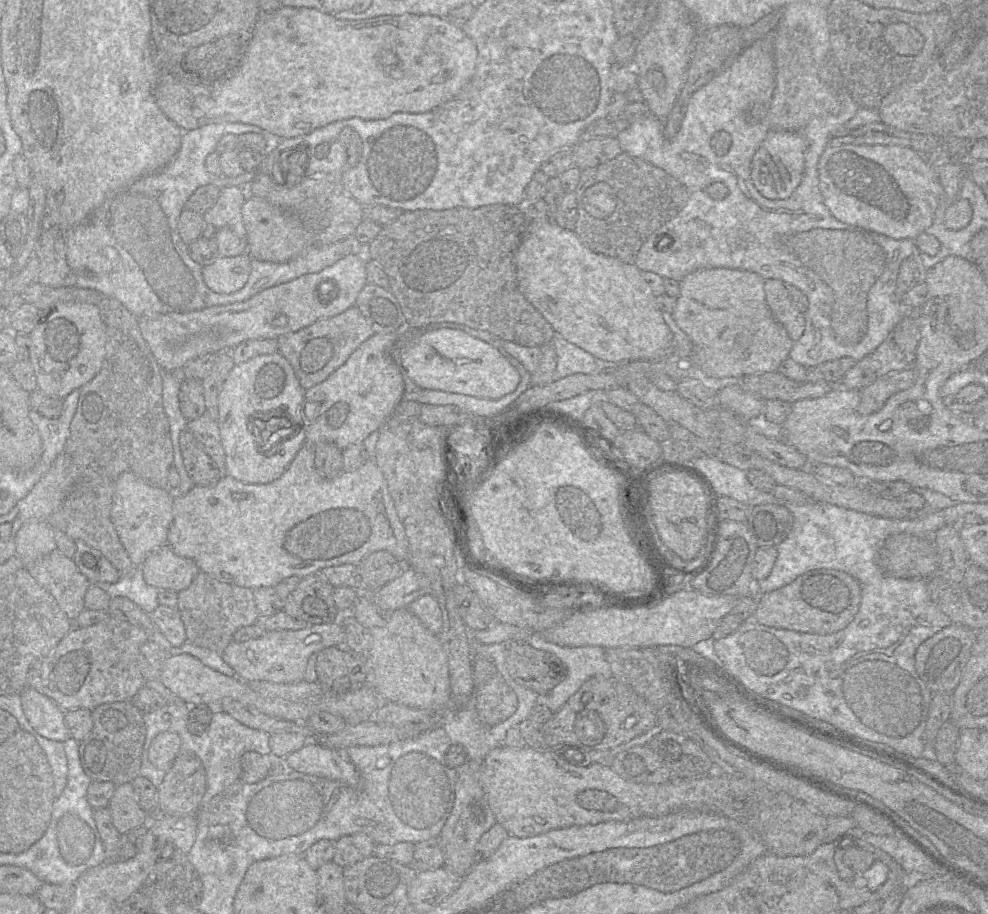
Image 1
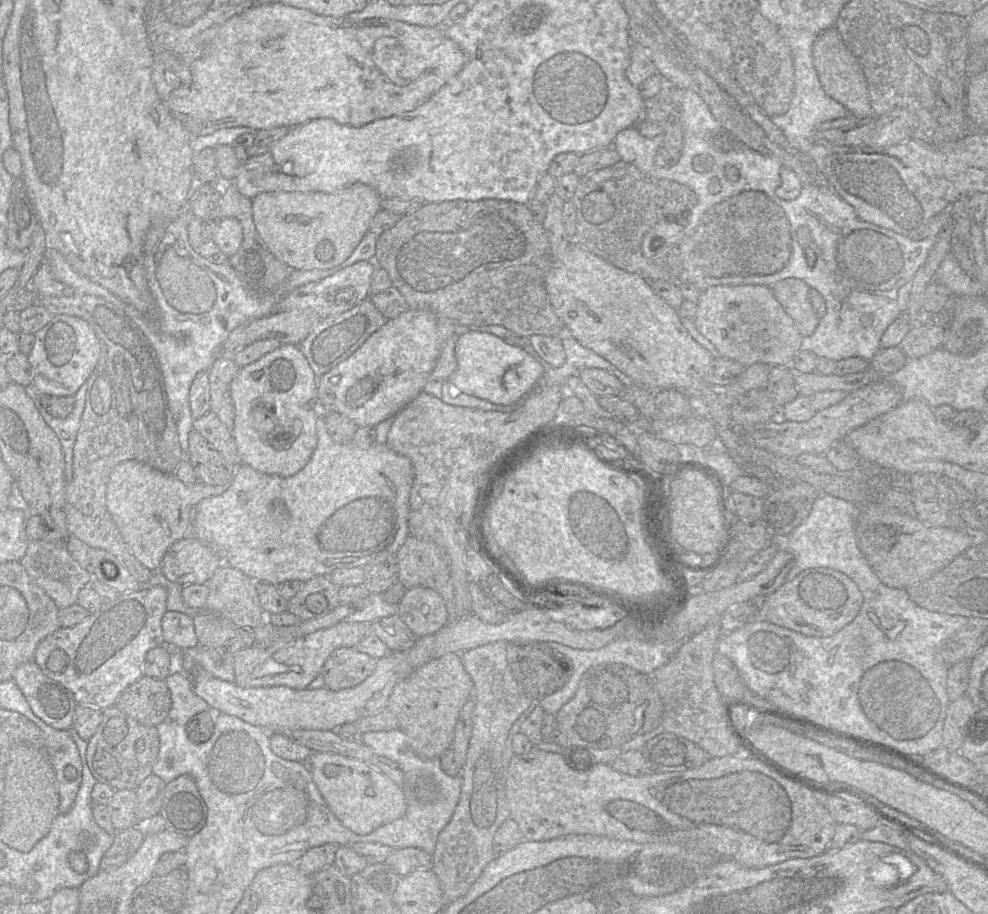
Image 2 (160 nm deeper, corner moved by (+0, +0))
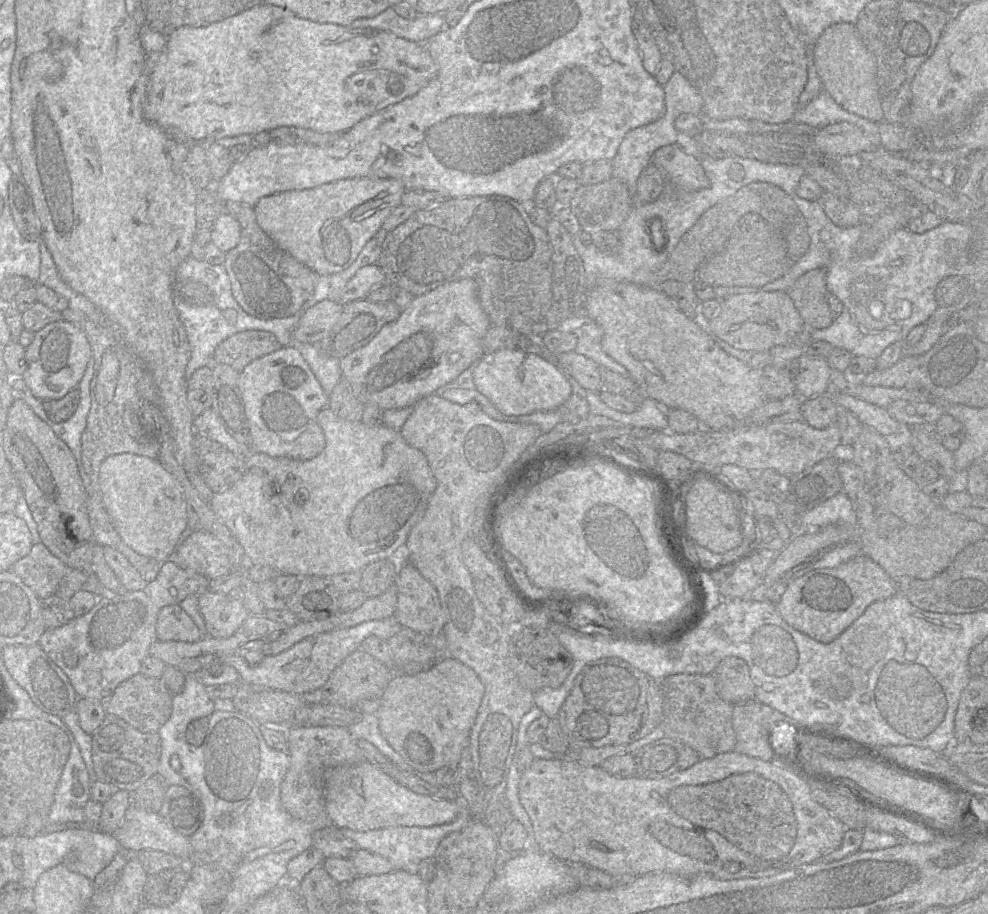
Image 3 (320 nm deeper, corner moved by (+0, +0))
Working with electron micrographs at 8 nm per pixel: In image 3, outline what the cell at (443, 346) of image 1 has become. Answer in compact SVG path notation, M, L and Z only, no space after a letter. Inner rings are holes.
M513 349L485 354L473 371L475 390L507 416L527 415L558 408L571 395L572 387L560 370L542 357Z

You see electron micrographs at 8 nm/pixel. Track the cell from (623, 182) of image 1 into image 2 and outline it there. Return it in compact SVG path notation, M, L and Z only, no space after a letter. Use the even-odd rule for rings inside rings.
M620 160L607 168L580 177L569 201L573 202L577 214L574 242L613 266L637 274L647 281L662 280L678 286L725 275L774 274L783 269L791 257L790 222L783 208L762 191L746 191L715 205L703 216L693 233L653 258L646 258L642 254L644 237L657 223L678 222L677 218L690 212L698 203L698 196L692 189L672 180L653 177Z

